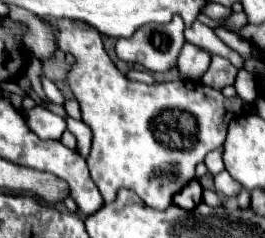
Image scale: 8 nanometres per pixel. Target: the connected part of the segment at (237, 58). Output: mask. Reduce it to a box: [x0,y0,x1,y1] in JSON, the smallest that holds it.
[185,21,243,70]

